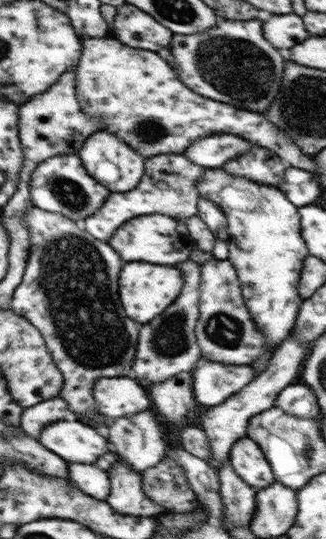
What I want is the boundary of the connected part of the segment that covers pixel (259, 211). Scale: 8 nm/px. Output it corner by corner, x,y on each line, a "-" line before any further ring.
206,168
204,175
198,179
196,183
199,196
206,196
224,210
226,220
228,220
228,233
231,243
228,260
232,262
232,266
236,268
238,280
240,280
240,288
242,288
242,296
244,303
250,310
250,317
254,320
254,324
258,326
258,330
262,332
266,338
266,351
262,355
252,361
249,365
254,368
255,373
266,370
266,366
270,364
270,358
274,356
276,348
288,338
291,330
298,317
300,305
302,305
302,296
298,292
298,279
302,271
304,260
310,256
306,242
302,238
300,214
298,208
294,207
289,199
284,197
284,192
270,185
262,185
256,181
244,177
235,177
222,171
222,168

